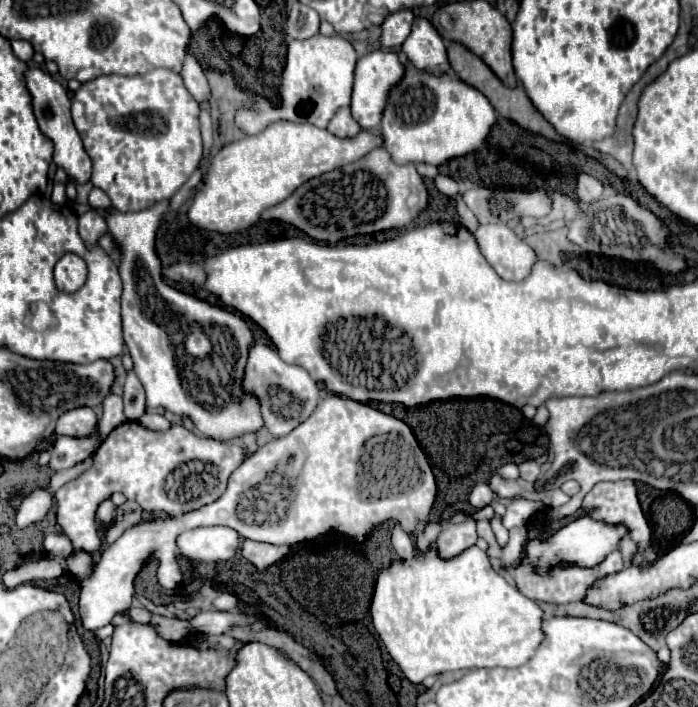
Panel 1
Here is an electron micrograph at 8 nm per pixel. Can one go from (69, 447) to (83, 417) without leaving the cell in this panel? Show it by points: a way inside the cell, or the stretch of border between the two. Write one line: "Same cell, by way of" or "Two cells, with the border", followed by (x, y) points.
Two cells, with the border (58, 437), (69, 436), (70, 438), (88, 438), (88, 436), (93, 436), (96, 434)

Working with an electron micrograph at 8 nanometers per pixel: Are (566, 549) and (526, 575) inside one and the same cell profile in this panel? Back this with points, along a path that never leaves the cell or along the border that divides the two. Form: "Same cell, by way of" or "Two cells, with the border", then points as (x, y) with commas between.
Two cells, with the border (521, 563), (535, 565), (541, 571), (549, 570), (552, 566), (562, 562), (592, 567), (602, 562), (608, 554), (617, 549)

